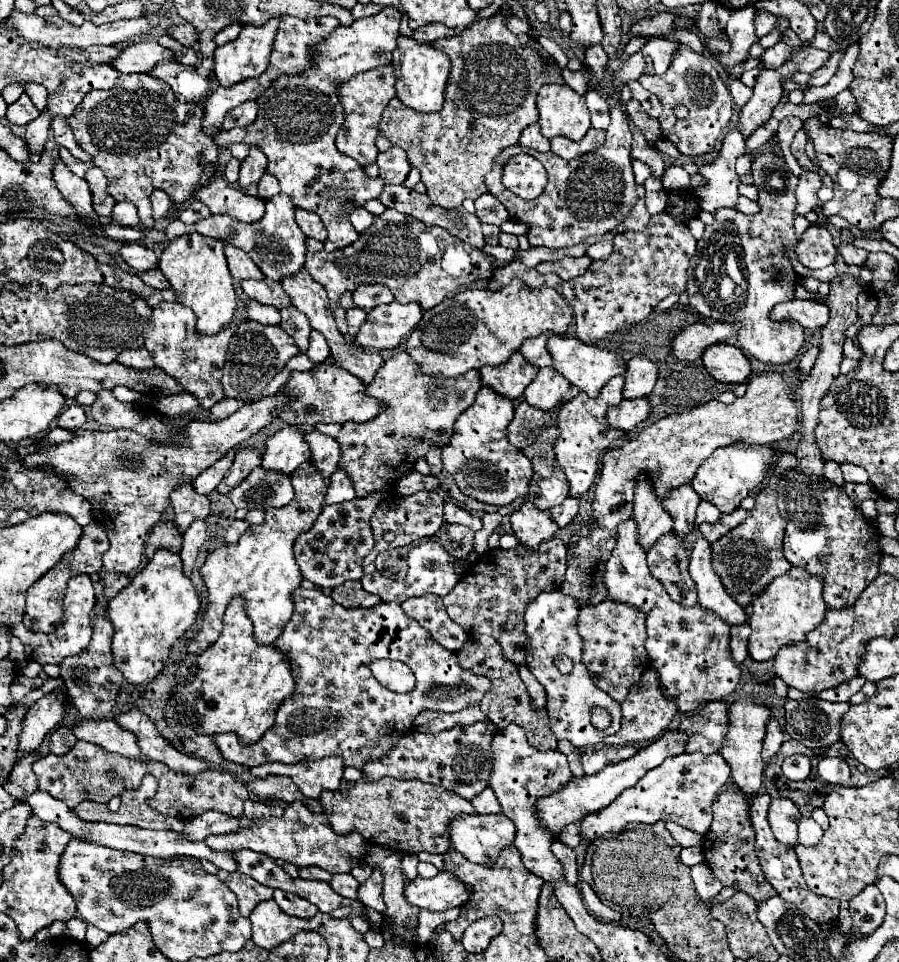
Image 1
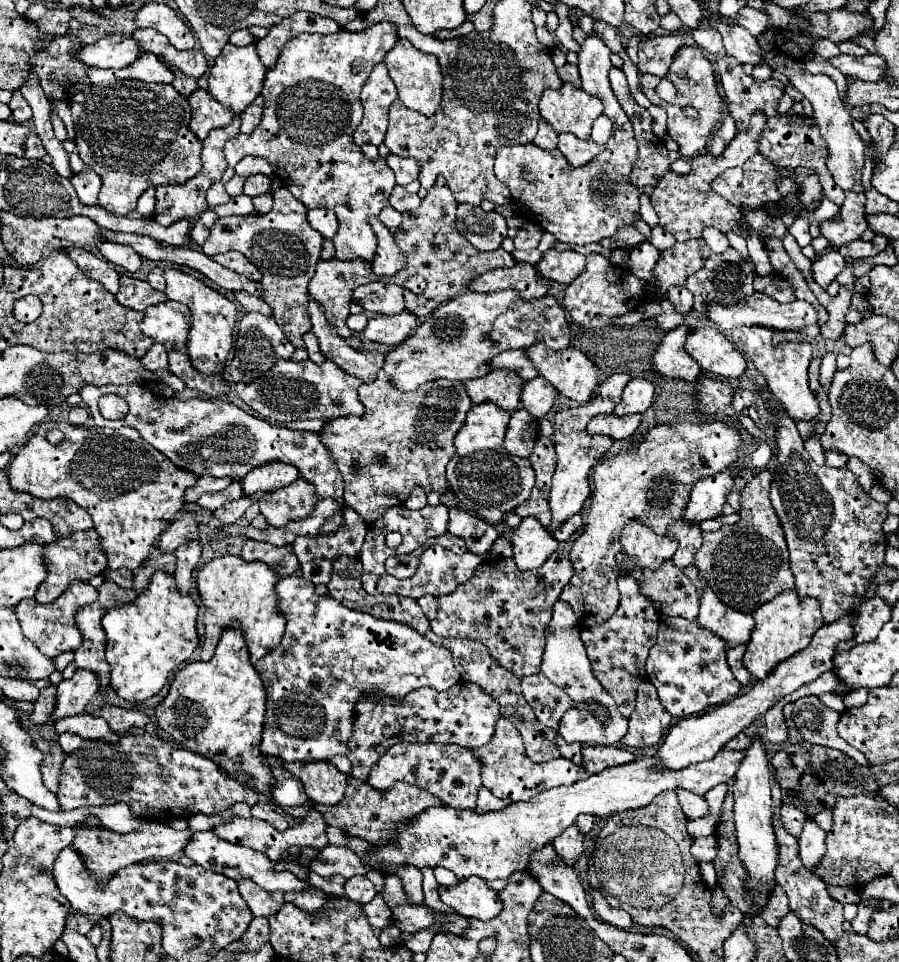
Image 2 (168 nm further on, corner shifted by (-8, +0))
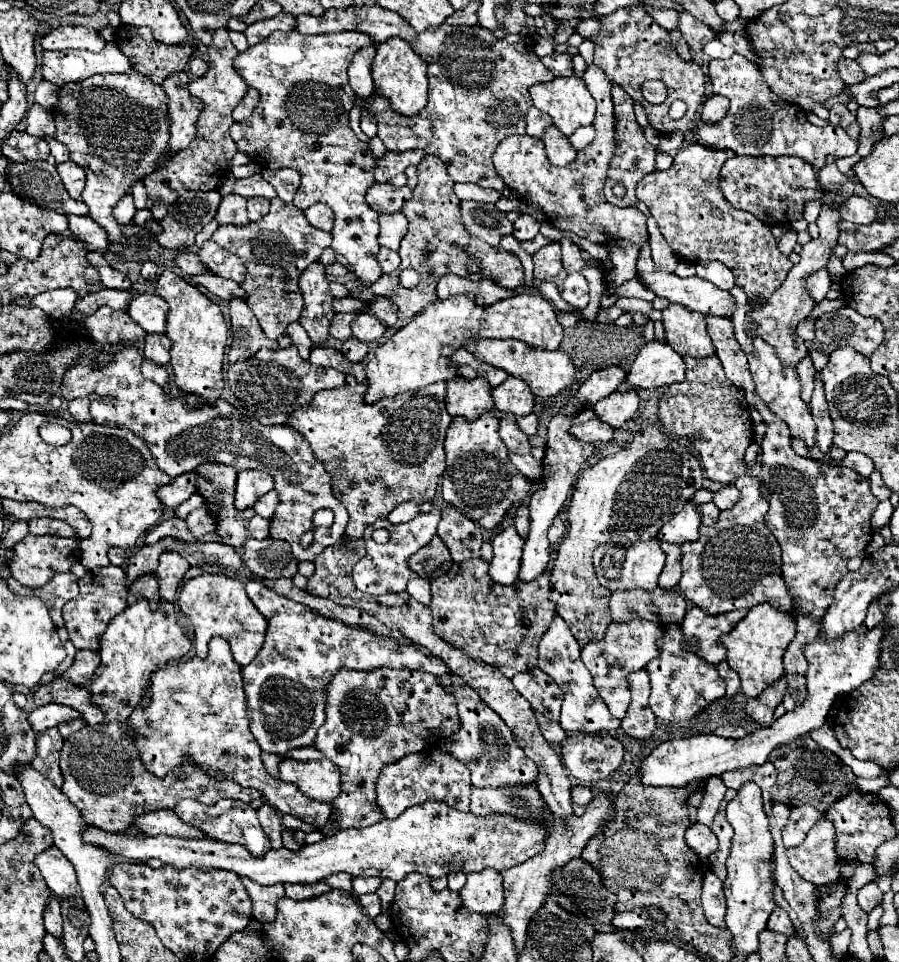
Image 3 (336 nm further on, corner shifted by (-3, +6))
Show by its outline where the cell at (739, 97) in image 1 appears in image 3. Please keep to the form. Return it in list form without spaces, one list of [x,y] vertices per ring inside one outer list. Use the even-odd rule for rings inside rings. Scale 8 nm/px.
[[[737,53],[731,59],[713,59],[709,63],[709,79],[715,91],[731,101],[731,109],[717,125],[699,121],[695,129],[697,143],[729,147],[737,155],[797,155],[813,167],[821,165],[819,161],[823,161],[823,157],[819,149],[823,147],[823,127],[811,125],[799,105],[785,103],[779,95],[773,95],[757,65]]]

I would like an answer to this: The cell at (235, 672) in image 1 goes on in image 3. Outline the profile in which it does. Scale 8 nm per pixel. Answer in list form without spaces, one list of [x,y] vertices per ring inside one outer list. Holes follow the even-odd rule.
[[[213,637],[207,659],[199,661],[197,657],[193,657],[193,659],[187,659],[187,661],[175,661],[171,665],[165,665],[165,667],[157,669],[151,677],[149,691],[151,691],[149,705],[147,707],[137,707],[133,711],[133,715],[129,717],[129,721],[131,721],[131,725],[137,733],[137,739],[135,739],[137,751],[141,753],[141,759],[143,759],[149,773],[153,773],[157,777],[165,777],[169,771],[179,773],[183,757],[189,753],[193,757],[193,761],[201,769],[205,769],[211,777],[215,777],[215,779],[233,779],[243,787],[253,787],[253,789],[261,791],[263,797],[267,799],[267,803],[273,805],[281,813],[297,815],[301,821],[305,821],[309,825],[315,825],[317,829],[321,829],[329,821],[333,805],[313,801],[307,795],[301,795],[301,791],[297,791],[297,787],[293,787],[293,783],[273,779],[265,771],[263,761],[261,761],[261,749],[259,749],[259,745],[257,745],[257,741],[255,741],[255,737],[249,729],[247,695],[243,691],[241,665],[235,663],[235,659],[231,655],[229,641],[225,641],[221,637]]]

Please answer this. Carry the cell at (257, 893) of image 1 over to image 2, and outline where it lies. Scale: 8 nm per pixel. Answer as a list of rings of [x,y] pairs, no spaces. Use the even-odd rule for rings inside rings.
[[[242,879],[238,881],[238,887],[254,917],[272,917],[284,905],[284,893],[264,891],[262,887],[254,885],[254,881]]]

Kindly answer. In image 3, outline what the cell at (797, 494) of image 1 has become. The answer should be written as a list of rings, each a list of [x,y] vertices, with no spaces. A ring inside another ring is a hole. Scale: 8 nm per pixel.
[[[707,317],[707,333],[713,339],[727,379],[745,391],[747,403],[761,413],[767,427],[761,443],[761,479],[771,491],[771,507],[765,515],[765,523],[781,547],[783,579],[793,599],[793,613],[797,619],[797,635],[785,651],[785,673],[805,675],[807,663],[801,647],[813,643],[817,637],[823,613],[829,603],[833,603],[835,585],[849,573],[849,559],[865,553],[873,535],[871,517],[879,501],[873,497],[867,477],[857,471],[845,465],[813,463],[813,459],[799,457],[793,451],[789,427],[785,427],[785,423],[765,407],[765,401],[757,397],[749,363],[735,341],[731,319]]]

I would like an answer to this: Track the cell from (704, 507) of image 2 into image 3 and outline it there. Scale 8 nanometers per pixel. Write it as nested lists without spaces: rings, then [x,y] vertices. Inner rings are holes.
[[[687,501],[685,507],[677,515],[673,515],[669,523],[661,527],[657,539],[671,541],[671,543],[695,541],[699,537],[699,525],[701,525],[701,511],[697,503]]]

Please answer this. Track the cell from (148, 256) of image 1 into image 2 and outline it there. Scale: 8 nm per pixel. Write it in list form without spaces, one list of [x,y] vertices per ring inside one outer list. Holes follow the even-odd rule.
[[[102,241],[98,245],[98,251],[110,261],[116,263],[128,271],[138,271],[142,265],[142,259],[138,257],[138,253],[134,253],[134,249],[130,249],[128,245],[120,245],[120,243],[112,243],[112,241]]]

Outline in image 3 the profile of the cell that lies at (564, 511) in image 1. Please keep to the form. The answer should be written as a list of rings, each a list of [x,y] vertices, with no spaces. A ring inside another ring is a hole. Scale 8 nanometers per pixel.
[[[555,517],[553,525],[551,525],[551,529],[549,529],[549,541],[551,541],[551,543],[559,543],[559,541],[565,537],[565,533],[567,533],[565,521],[563,521],[561,517]]]

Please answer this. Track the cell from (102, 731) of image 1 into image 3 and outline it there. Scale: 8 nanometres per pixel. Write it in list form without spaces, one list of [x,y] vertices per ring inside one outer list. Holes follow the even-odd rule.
[[[43,705],[29,713],[29,723],[35,733],[57,727],[59,723],[69,721],[69,719],[83,719],[83,715],[77,715],[77,711],[65,705]]]

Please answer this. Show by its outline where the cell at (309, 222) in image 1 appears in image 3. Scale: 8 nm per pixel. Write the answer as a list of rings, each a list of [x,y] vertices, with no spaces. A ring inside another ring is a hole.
[[[317,203],[317,205],[311,205],[309,209],[305,209],[305,217],[317,229],[323,229],[323,231],[333,229],[333,211],[325,203]]]

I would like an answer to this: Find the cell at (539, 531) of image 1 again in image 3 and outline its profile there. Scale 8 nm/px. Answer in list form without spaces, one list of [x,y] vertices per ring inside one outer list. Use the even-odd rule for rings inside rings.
[[[509,525],[491,543],[495,553],[489,569],[491,579],[501,585],[515,583],[517,571],[521,569],[521,547],[525,545],[525,539],[517,535],[517,529],[513,525]]]

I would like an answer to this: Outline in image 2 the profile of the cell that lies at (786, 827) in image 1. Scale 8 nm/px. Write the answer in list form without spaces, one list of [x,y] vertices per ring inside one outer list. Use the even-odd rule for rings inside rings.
[[[782,805],[780,807],[780,819],[782,819],[782,825],[784,829],[794,835],[794,837],[800,837],[802,833],[802,827],[804,827],[804,821],[806,821],[806,815],[796,809],[794,805]]]

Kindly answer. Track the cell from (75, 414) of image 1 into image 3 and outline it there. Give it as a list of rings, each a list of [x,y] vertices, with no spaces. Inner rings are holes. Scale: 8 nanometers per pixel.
[[[89,399],[69,401],[69,413],[75,417],[75,421],[89,421]]]

